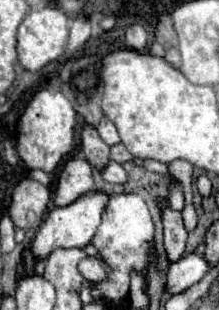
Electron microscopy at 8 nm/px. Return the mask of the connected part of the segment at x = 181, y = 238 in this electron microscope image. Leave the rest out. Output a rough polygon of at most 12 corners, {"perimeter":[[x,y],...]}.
{"perimeter":[[163,207],[165,253],[179,261],[187,245],[187,229],[179,211]]}

